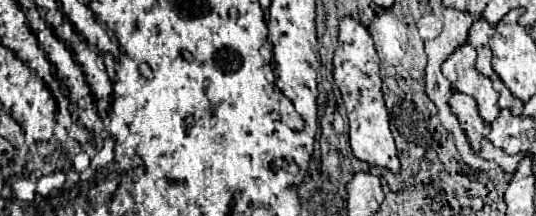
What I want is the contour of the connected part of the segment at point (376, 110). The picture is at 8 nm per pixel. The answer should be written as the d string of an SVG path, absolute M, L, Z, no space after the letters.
M343 18L339 24L339 46L333 56L333 76L341 90L347 118L349 118L349 142L353 156L379 168L387 168L389 172L397 174L401 170L397 148L389 130L389 114L385 108L383 92L381 92L381 78L379 78L379 56L375 52L373 40L369 32L353 18Z

